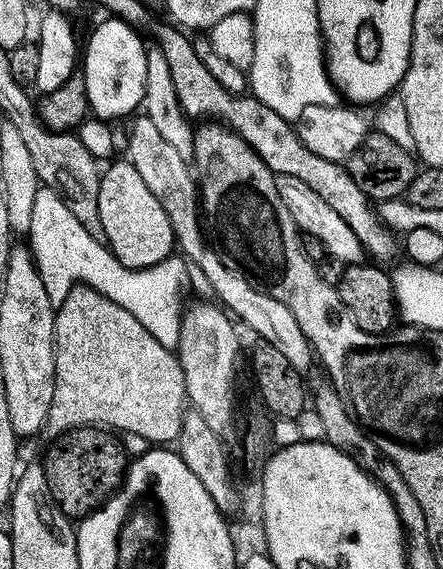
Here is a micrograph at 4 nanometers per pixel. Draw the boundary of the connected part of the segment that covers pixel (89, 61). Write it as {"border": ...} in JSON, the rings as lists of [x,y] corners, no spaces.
{"border":[[[105,18],[105,23],[100,23],[92,31],[88,44],[82,47],[82,70],[86,83],[86,97],[91,114],[95,118],[105,121],[120,119],[132,110],[139,108],[144,101],[146,89],[146,61],[148,60],[148,47],[140,40],[141,32],[137,28],[124,23],[120,19]]]}

